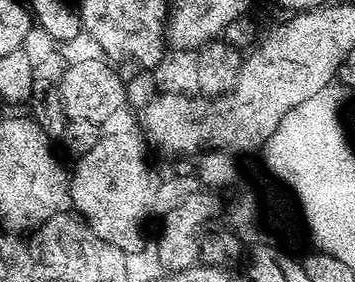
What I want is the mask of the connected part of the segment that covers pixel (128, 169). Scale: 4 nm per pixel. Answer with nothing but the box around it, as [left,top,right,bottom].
[69,131,160,254]

